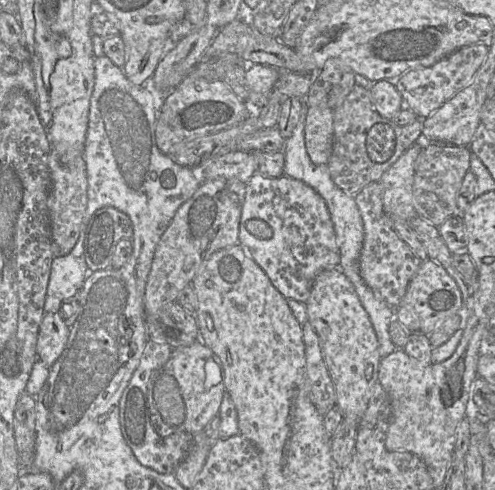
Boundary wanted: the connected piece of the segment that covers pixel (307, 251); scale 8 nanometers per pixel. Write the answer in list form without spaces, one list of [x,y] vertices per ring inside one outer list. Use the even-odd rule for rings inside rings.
[[[255,173],[246,183],[245,198],[239,221],[238,244],[264,271],[272,285],[285,299],[293,299],[299,303],[306,303],[313,281],[320,272],[339,268],[340,252],[325,201],[311,187],[284,175],[279,178],[269,178]],[[253,218],[263,220],[270,226],[273,232],[270,239],[259,239],[247,231],[246,222]]]

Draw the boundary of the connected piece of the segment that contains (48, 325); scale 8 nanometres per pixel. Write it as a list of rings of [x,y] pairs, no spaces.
[[[59,312],[45,313],[38,333],[37,359],[50,368],[63,353],[69,332],[70,327]]]

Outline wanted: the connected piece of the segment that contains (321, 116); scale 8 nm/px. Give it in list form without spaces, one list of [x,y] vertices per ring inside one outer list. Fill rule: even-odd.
[[[309,107],[304,127],[304,142],[311,162],[315,165],[328,163],[333,145],[333,110]]]

